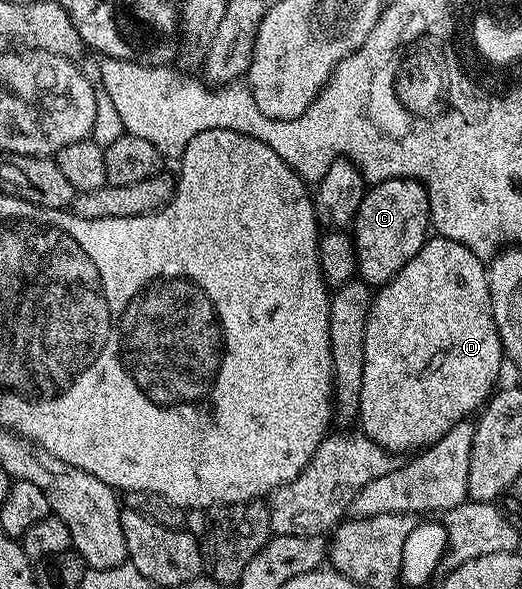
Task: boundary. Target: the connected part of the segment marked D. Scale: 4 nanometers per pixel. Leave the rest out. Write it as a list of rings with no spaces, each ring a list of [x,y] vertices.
[[[436,235],[425,241],[423,247],[398,271],[398,275],[387,285],[379,286],[372,302],[372,309],[368,312],[366,323],[366,339],[364,340],[364,374],[362,375],[362,391],[360,392],[360,411],[358,422],[362,428],[363,436],[378,443],[393,455],[401,455],[407,449],[423,451],[433,445],[439,437],[446,435],[446,431],[454,428],[459,421],[469,420],[487,402],[497,388],[496,380],[500,377],[500,364],[505,364],[504,349],[500,346],[500,336],[492,318],[492,304],[488,294],[488,271],[485,262],[474,256],[469,249],[462,247],[462,243],[451,241]]]

